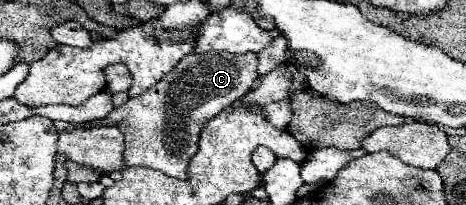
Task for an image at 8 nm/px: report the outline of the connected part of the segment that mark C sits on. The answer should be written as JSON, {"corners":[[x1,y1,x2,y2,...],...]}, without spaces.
{"corners":[[189,54,153,88,115,108,93,126,117,126,125,136,125,166,159,170,173,178,187,178,189,160,197,152,199,132,217,112,245,96,257,80,257,54]]}

